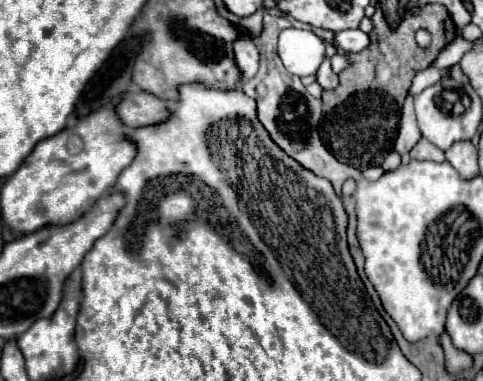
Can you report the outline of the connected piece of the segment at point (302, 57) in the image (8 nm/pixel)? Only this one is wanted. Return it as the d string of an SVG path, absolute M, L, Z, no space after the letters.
M283 29L279 35L279 57L289 73L297 77L315 75L325 59L325 41L307 29Z

